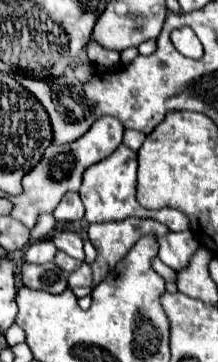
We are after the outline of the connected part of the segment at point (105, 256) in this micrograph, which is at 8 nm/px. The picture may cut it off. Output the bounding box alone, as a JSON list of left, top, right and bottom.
[88,218,168,286]

